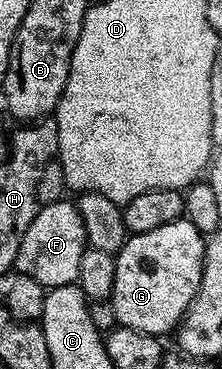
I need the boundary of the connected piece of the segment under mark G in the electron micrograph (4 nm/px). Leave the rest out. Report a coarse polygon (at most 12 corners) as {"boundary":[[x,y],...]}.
{"boundary":[[183,217],[114,256],[117,324],[175,332],[200,288],[205,236]]}

